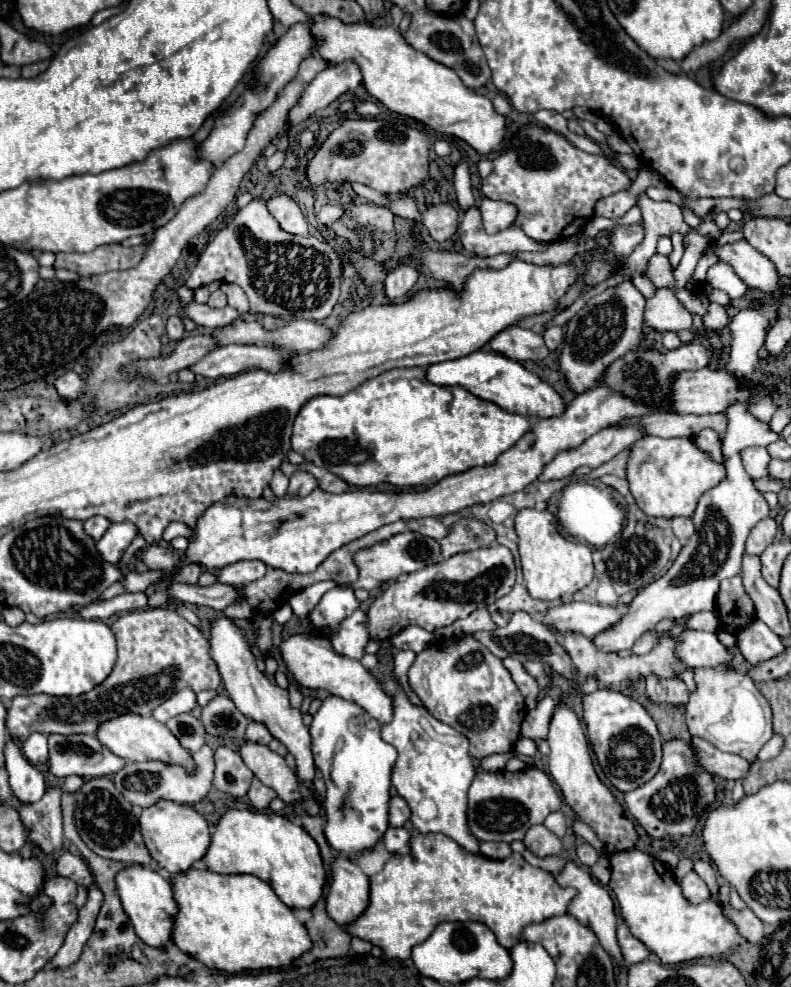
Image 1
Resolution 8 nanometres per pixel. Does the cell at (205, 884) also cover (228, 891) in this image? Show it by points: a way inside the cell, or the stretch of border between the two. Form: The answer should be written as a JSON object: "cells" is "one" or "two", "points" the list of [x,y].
{"cells":"one","points":[[216,889]]}

